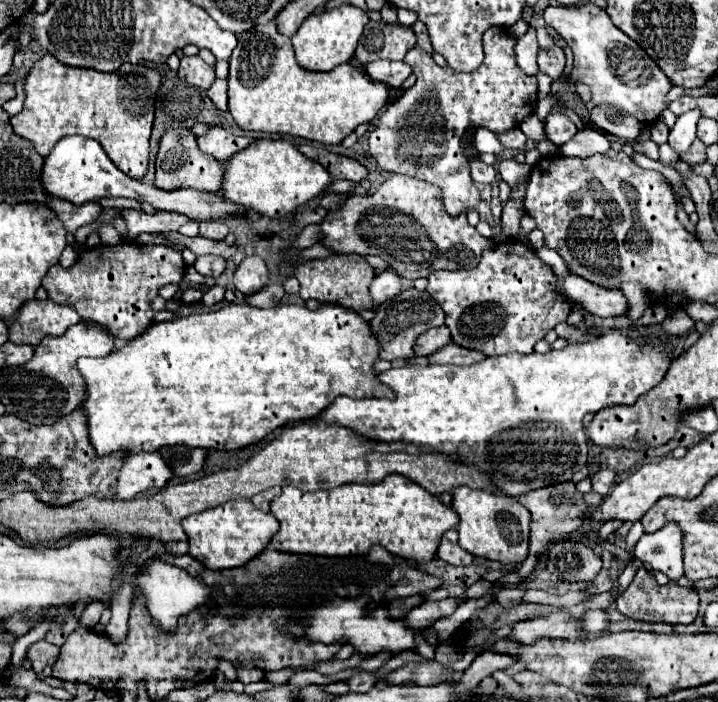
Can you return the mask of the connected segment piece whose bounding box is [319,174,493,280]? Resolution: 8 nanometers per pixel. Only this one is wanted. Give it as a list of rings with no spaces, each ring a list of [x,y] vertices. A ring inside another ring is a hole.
[[[403,174],[387,178],[371,196],[351,194],[341,210],[327,212],[319,230],[321,244],[335,254],[377,254],[407,280],[427,278],[433,270],[475,268],[483,250],[493,246],[493,240],[479,236],[479,232],[469,226],[465,212],[457,218],[447,214],[439,186]]]

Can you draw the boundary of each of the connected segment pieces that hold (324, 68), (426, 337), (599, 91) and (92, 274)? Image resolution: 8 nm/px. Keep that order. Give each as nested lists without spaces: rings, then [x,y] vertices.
[[[343,4],[339,8],[333,8],[333,10],[327,10],[321,14],[311,14],[301,24],[297,34],[291,38],[297,64],[301,64],[301,68],[311,70],[311,72],[329,72],[335,66],[349,62],[351,56],[355,54],[357,42],[359,42],[367,22],[369,22],[367,14],[361,8],[355,8],[351,4]]]
[[[439,326],[439,328],[431,328],[429,332],[425,332],[423,336],[419,336],[419,340],[415,342],[415,352],[419,356],[431,356],[431,352],[441,350],[443,346],[447,346],[451,342],[451,332],[447,326]]]
[[[593,2],[579,4],[579,6],[549,6],[545,10],[545,22],[547,26],[555,28],[557,34],[567,42],[567,46],[573,50],[573,70],[571,70],[571,80],[573,82],[583,82],[591,88],[593,92],[593,102],[595,106],[613,106],[615,110],[629,112],[641,122],[653,122],[659,118],[659,114],[665,110],[665,96],[671,90],[671,82],[667,76],[663,76],[661,68],[639,48],[637,42],[633,42],[627,34],[623,34],[617,26],[613,26],[611,18],[607,12]]]
[[[121,242],[117,246],[95,246],[81,252],[73,268],[65,270],[59,264],[51,266],[43,288],[57,304],[73,304],[83,320],[93,320],[105,326],[115,338],[131,340],[143,334],[153,318],[151,300],[157,290],[171,282],[181,282],[185,262],[179,250],[167,246],[139,246],[135,242]]]

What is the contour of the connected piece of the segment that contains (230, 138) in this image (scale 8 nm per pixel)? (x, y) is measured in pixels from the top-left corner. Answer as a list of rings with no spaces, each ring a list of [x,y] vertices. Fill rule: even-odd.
[[[211,126],[203,136],[197,138],[197,146],[205,154],[215,156],[219,162],[225,162],[227,158],[231,158],[239,150],[247,148],[251,142],[253,142],[253,138],[233,136],[233,134],[229,134],[227,130],[223,130],[219,126]]]

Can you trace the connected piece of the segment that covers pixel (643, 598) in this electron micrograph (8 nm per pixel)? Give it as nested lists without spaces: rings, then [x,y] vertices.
[[[639,568],[633,582],[627,586],[623,594],[617,596],[617,610],[633,620],[643,622],[667,622],[667,624],[693,624],[699,614],[699,596],[695,588],[683,588],[677,582],[669,582],[659,586],[655,578],[645,570]]]

